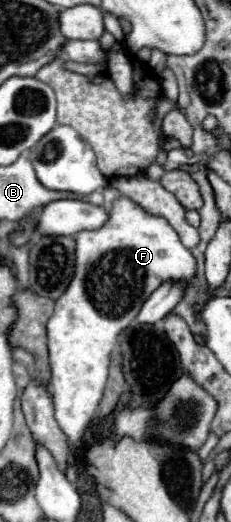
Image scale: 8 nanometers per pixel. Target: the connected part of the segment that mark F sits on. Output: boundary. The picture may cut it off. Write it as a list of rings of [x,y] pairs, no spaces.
[[[132,199],[112,201],[108,221],[94,231],[80,231],[76,241],[76,273],[68,289],[56,299],[54,315],[48,321],[48,349],[52,365],[54,413],[70,443],[68,481],[76,481],[74,449],[82,447],[82,437],[94,419],[96,407],[108,379],[110,355],[118,335],[136,319],[144,301],[164,283],[190,283],[196,277],[196,259],[186,249],[178,233],[164,221],[140,209]]]

